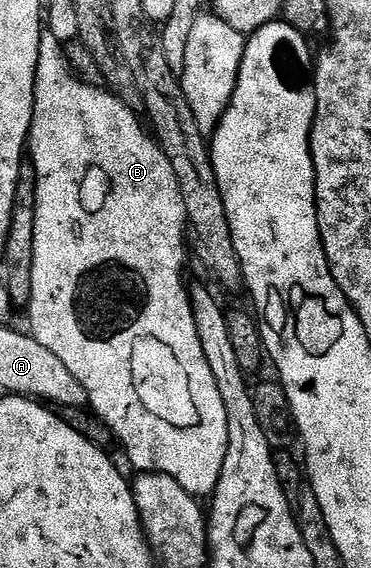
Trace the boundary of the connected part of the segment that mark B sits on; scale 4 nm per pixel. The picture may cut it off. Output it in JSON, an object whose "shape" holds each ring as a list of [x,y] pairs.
{"shape":[[[49,31],[41,36],[41,61],[37,71],[36,104],[30,132],[30,163],[36,166],[36,217],[34,223],[34,265],[32,266],[32,300],[28,302],[26,314],[32,322],[30,333],[86,389],[91,410],[113,433],[115,442],[124,446],[128,459],[140,473],[169,475],[186,489],[186,493],[197,497],[208,497],[215,492],[222,467],[228,452],[228,409],[218,391],[218,381],[210,371],[210,361],[202,349],[198,337],[198,325],[194,321],[192,302],[188,296],[190,287],[184,284],[184,234],[189,234],[190,224],[186,205],[170,169],[170,161],[160,144],[146,130],[145,124],[135,110],[129,107],[119,95],[104,87],[91,87],[77,77],[68,65],[65,48]]]}

